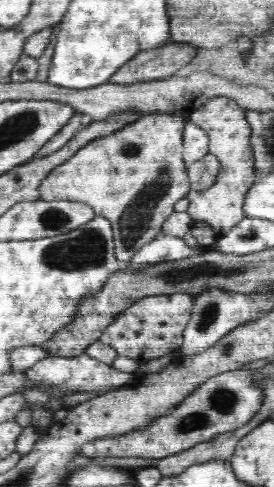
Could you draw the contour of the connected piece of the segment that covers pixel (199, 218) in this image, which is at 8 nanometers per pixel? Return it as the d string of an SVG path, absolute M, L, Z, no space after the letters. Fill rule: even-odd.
M217 96L189 116L192 123L208 134L209 152L218 157L221 167L215 183L210 188L201 191L189 190L187 212L195 223L207 223L218 236L227 233L245 217L245 196L256 177L253 144L250 143L253 128L250 127L246 112L246 109L230 98Z

